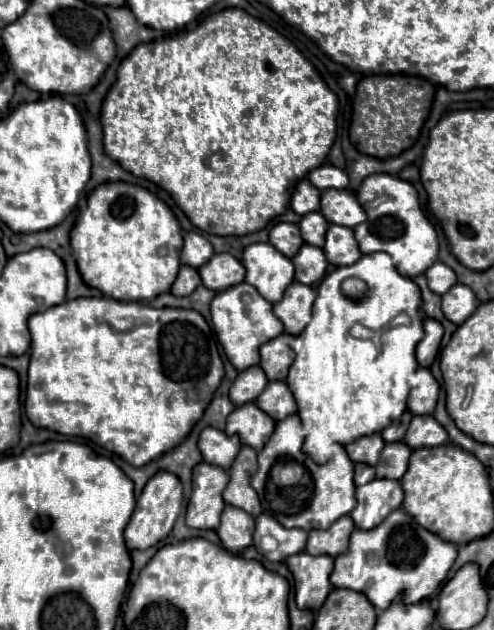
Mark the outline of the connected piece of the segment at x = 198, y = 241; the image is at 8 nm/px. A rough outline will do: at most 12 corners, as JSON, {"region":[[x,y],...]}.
{"region":[[184,234],[180,262],[200,268],[212,256],[212,244],[196,234]]}

